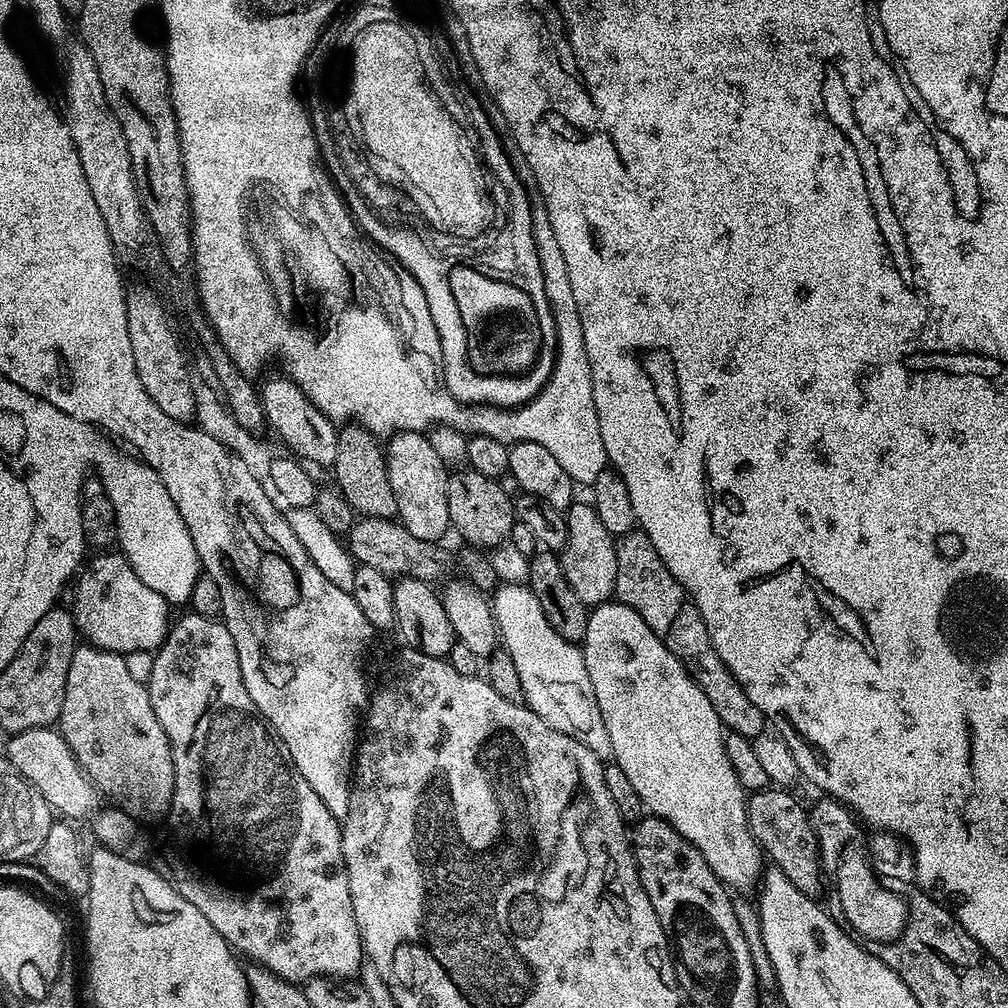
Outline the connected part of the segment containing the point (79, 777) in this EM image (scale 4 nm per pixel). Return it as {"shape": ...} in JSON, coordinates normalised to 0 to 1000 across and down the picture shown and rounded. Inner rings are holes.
{"shape":[[[55,721],[35,722],[34,724],[22,724],[11,727],[12,746],[10,753],[14,764],[26,772],[46,792],[46,796],[61,811],[68,814],[83,813],[92,809],[100,801],[101,787],[92,778],[90,772],[81,764],[81,760],[75,755],[75,750],[69,744]],[[68,810],[68,811],[67,811]]]}

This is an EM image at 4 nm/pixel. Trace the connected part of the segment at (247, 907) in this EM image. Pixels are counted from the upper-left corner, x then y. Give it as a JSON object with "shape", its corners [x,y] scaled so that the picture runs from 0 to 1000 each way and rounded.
{"shape":[[[187,609],[168,622],[162,639],[151,653],[151,664],[145,670],[145,682],[149,688],[149,700],[153,700],[153,708],[161,724],[165,724],[173,756],[173,784],[169,799],[172,841],[169,865],[181,891],[185,891],[185,895],[191,899],[196,899],[208,919],[212,919],[212,923],[216,923],[216,927],[220,927],[223,935],[239,949],[247,948],[245,951],[249,955],[267,960],[269,964],[276,966],[276,970],[297,977],[313,969],[352,969],[363,949],[361,933],[357,930],[357,920],[351,911],[345,862],[341,859],[338,814],[333,813],[327,804],[323,804],[319,792],[312,788],[308,776],[304,776],[304,772],[296,768],[284,740],[267,720],[262,709],[254,703],[248,688],[244,688],[244,677],[240,677],[240,661],[236,657],[236,645],[232,645],[232,633],[228,633],[228,625],[217,614]]]}

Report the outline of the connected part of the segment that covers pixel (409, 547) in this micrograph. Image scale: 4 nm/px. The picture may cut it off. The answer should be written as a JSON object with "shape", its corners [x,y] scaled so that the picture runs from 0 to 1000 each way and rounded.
{"shape":[[[366,512],[354,515],[343,529],[343,543],[349,556],[354,561],[371,563],[386,573],[410,571],[416,575],[433,577],[439,569],[440,563],[448,563],[450,560],[449,549],[444,549],[442,545],[436,544],[437,542],[427,536],[411,534],[411,530],[407,530],[407,526],[403,526],[400,520],[393,516]]]}

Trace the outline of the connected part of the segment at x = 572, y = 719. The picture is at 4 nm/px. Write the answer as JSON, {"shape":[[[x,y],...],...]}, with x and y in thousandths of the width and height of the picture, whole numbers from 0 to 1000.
{"shape":[[[497,578],[487,588],[486,598],[498,643],[510,655],[518,677],[519,697],[550,724],[569,732],[569,736],[577,736],[577,740],[581,740],[581,744],[596,756],[606,755],[605,728],[601,728],[601,716],[597,716],[593,692],[589,692],[589,681],[585,681],[585,669],[581,665],[576,640],[558,633],[558,629],[542,617],[538,600],[523,581]]]}

